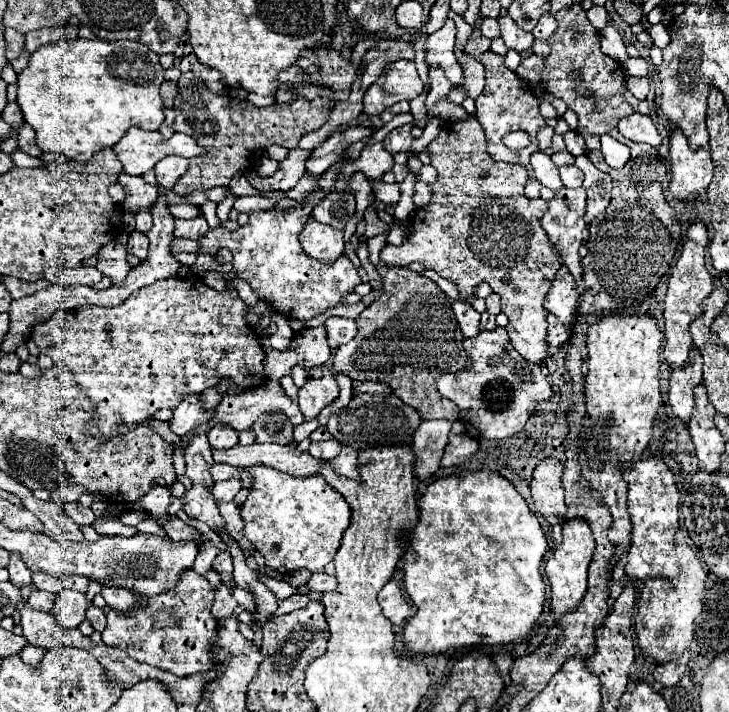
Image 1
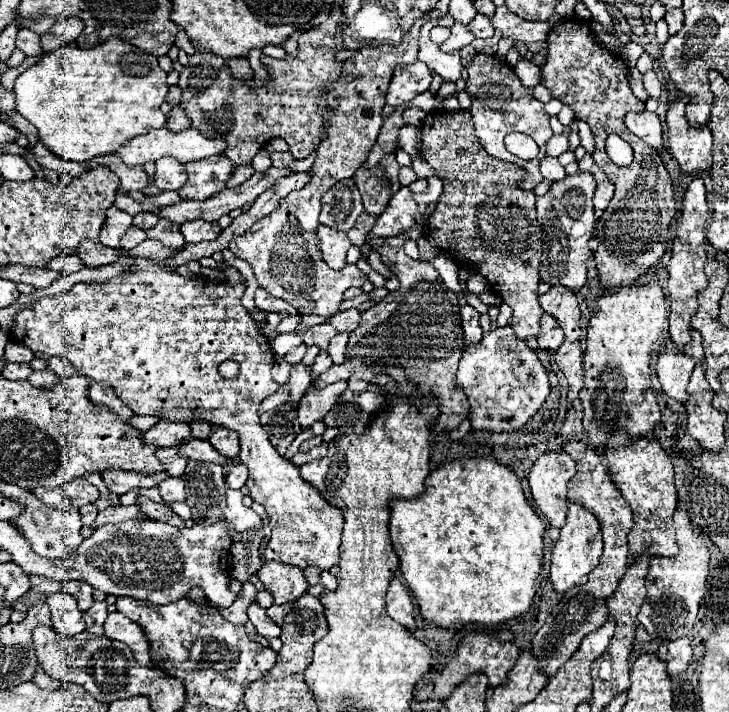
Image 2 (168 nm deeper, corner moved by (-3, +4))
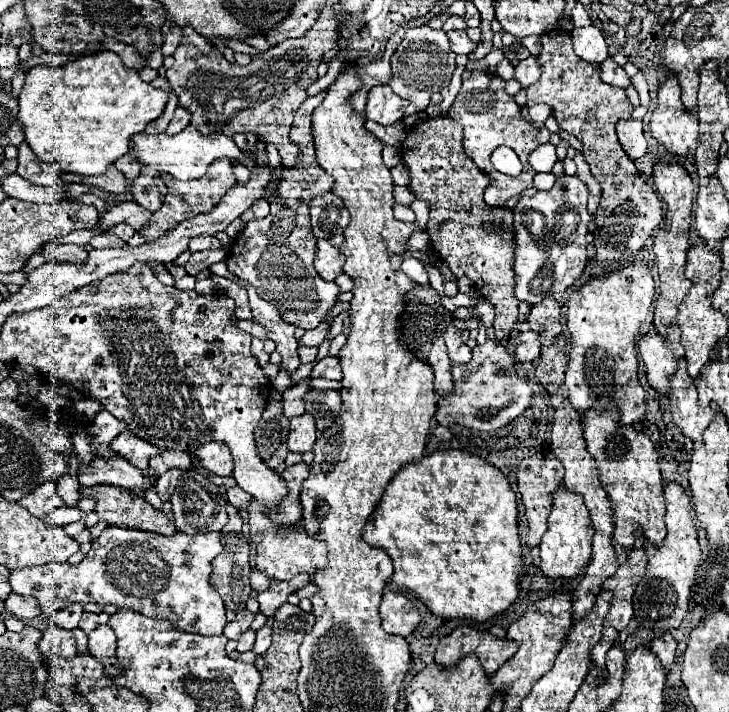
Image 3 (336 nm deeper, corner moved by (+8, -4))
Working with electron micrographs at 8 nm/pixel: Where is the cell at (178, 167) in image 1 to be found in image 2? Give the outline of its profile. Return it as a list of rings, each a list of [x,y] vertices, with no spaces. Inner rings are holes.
[[[164,156],[160,160],[156,160],[156,176],[154,176],[154,184],[160,190],[178,190],[184,186],[184,182],[188,180],[186,174],[186,166],[182,162],[178,162],[176,158]]]

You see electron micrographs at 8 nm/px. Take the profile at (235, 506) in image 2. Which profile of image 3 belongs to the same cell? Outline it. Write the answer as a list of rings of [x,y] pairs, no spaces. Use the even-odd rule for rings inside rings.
[[[107,526],[91,544],[81,564],[45,564],[11,572],[11,590],[21,596],[37,598],[41,616],[53,620],[69,604],[113,604],[129,608],[149,618],[179,624],[183,632],[219,636],[227,624],[219,592],[209,584],[211,560],[223,550],[221,532],[157,536],[153,532],[133,532]]]

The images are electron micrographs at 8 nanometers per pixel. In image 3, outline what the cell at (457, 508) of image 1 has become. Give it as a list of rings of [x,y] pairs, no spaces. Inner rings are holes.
[[[437,450],[417,462],[405,464],[369,516],[363,540],[375,548],[383,548],[391,556],[395,566],[393,582],[401,590],[415,594],[435,616],[485,622],[503,612],[519,594],[523,558],[517,530],[517,498],[503,472],[473,454]]]

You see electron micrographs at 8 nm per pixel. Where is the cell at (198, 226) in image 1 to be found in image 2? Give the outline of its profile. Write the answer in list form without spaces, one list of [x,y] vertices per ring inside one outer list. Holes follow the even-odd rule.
[[[190,220],[182,224],[182,234],[186,242],[202,242],[202,240],[214,240],[220,234],[218,222],[206,222],[206,220]]]

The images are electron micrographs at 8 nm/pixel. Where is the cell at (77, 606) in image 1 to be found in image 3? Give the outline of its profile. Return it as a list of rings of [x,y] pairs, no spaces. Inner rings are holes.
[[[49,624],[39,640],[39,650],[45,658],[57,660],[57,658],[73,658],[77,654],[75,638],[71,630],[59,628],[57,624]]]

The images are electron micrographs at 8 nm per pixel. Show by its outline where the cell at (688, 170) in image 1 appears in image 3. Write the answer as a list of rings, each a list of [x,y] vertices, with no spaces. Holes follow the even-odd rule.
[[[667,76],[657,92],[657,108],[651,116],[653,136],[673,154],[691,158],[699,140],[699,120],[696,114],[683,108],[677,76]]]

